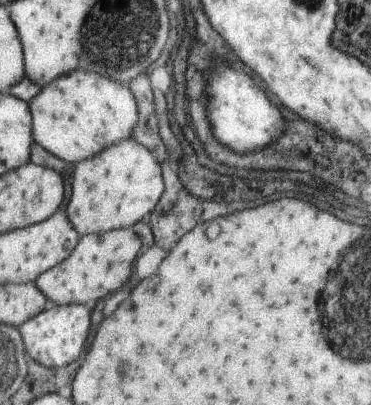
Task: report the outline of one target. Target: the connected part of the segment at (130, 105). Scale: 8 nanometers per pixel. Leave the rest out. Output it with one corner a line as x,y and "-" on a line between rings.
76,70
54,80
29,103
33,109
37,143
73,165
82,164
124,140
135,138
141,115
132,88
88,70

